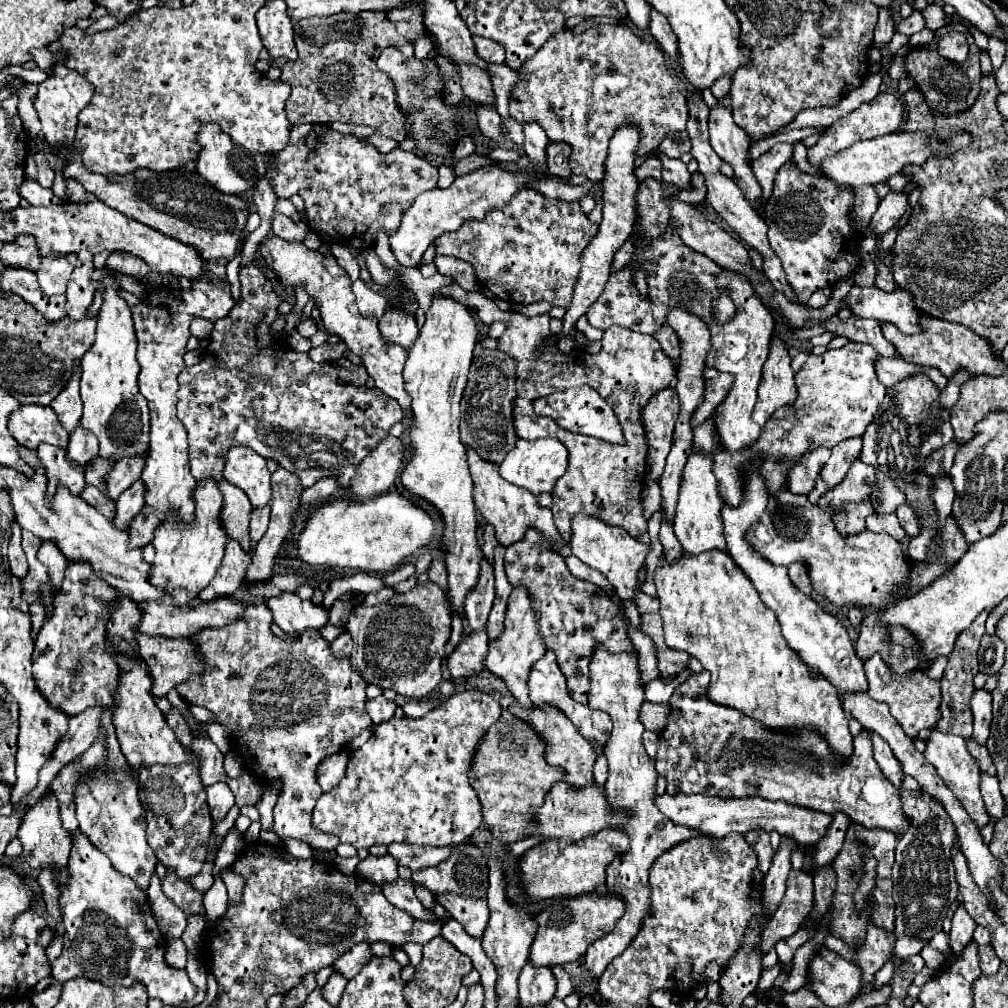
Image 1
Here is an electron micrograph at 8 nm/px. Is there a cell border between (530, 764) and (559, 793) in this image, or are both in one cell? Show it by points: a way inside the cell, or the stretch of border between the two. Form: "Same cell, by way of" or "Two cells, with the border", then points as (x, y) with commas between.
Two cells, with the border (527, 835), (531, 829), (536, 827), (533, 821), (535, 811), (544, 803), (544, 798), (554, 785), (554, 782), (564, 781)

